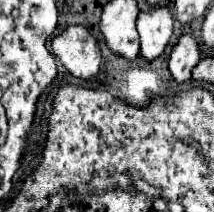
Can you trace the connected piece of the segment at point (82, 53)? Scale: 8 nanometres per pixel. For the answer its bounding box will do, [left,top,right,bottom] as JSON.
[52,25,100,79]

